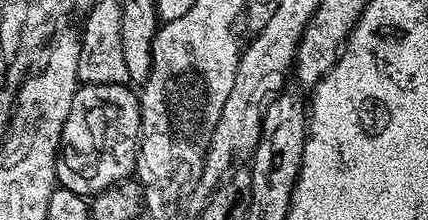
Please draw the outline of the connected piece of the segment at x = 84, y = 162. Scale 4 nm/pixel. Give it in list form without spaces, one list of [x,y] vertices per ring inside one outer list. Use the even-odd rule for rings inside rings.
[[[85,83],[79,84],[78,90],[75,93],[75,98],[72,101],[72,109],[68,114],[68,119],[64,122],[63,135],[59,141],[58,157],[55,159],[55,175],[57,184],[61,188],[68,191],[76,191],[76,195],[90,199],[94,194],[104,191],[108,187],[117,185],[119,181],[127,180],[135,172],[138,163],[138,154],[140,152],[140,142],[142,140],[142,116],[140,115],[140,107],[138,106],[139,94],[130,90],[129,84],[124,85],[88,85]]]

